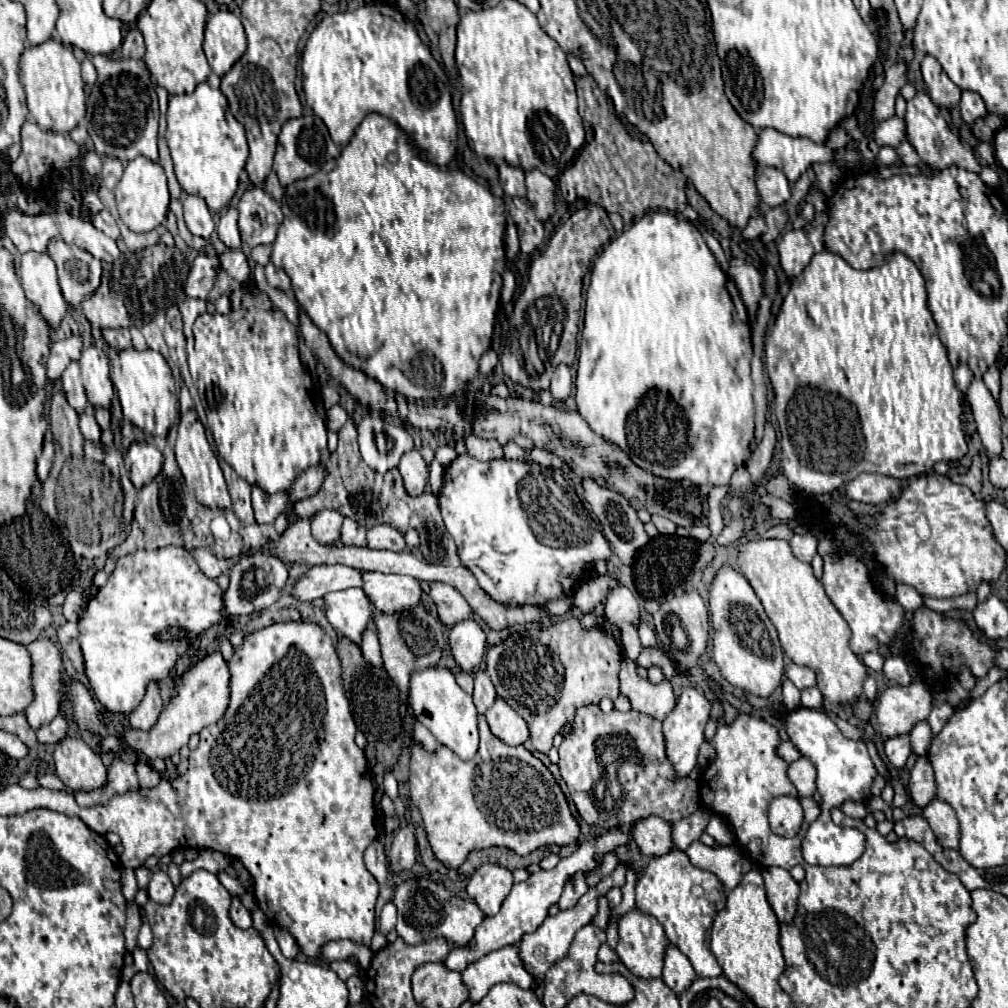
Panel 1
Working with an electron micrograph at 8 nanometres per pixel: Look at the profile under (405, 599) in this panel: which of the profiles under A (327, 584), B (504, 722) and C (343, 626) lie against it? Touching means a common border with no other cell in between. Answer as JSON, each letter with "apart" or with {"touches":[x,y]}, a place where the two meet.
{"A":{"touches":[362,579]},"B":"apart","C":{"touches":[369,599]}}

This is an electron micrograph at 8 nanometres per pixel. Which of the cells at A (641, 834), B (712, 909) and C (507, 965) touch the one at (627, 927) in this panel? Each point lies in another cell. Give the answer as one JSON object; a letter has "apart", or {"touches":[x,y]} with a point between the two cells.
{"A":"apart","B":{"touches":[657,921]},"C":"apart"}

